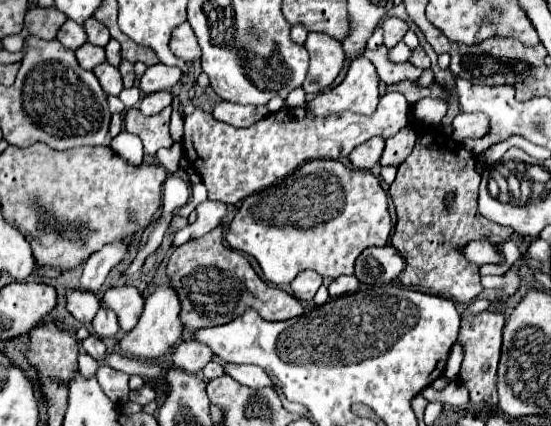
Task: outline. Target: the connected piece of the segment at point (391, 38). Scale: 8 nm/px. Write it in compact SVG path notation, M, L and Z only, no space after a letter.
M386 18L382 28L384 28L384 46L386 48L396 46L404 38L404 34L408 32L408 24L400 18Z

